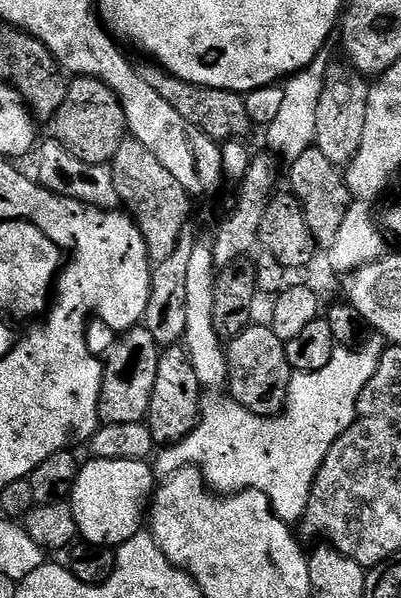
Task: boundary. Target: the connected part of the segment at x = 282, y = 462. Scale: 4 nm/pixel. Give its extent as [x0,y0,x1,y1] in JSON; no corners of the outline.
[166,338,385,526]

